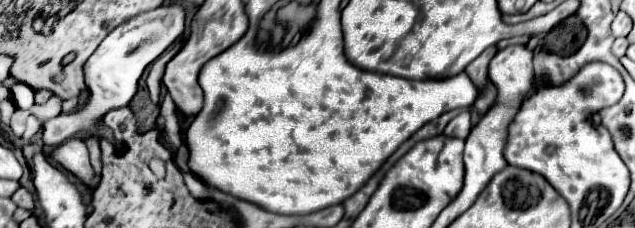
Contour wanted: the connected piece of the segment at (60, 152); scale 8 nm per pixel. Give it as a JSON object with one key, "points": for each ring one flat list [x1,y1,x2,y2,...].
{"points":[[71,138,59,148,51,152,51,158,57,160,65,170,69,170,73,176,77,176,84,184,93,187,92,181,96,173,91,167,89,150,85,140]]}

